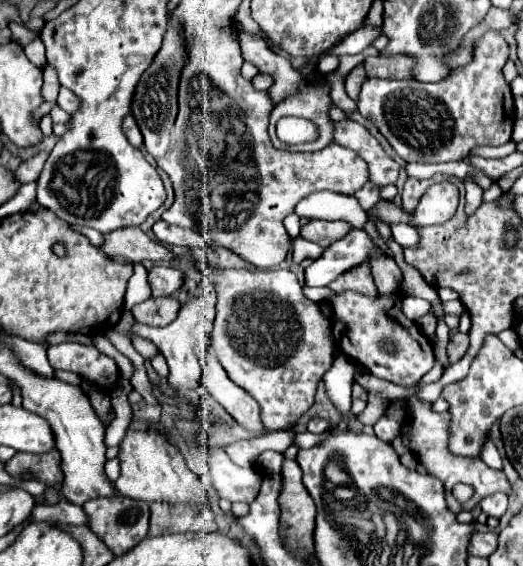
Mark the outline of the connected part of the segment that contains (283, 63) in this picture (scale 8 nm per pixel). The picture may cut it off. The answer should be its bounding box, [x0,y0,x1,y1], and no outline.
[239,31,301,103]

